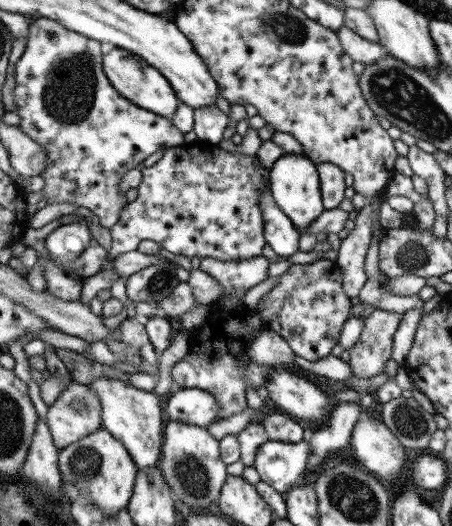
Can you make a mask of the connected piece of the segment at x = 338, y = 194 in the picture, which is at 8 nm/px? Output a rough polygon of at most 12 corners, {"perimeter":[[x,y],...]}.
{"perimeter":[[332,163],[316,164],[324,210],[344,199],[344,172]]}

